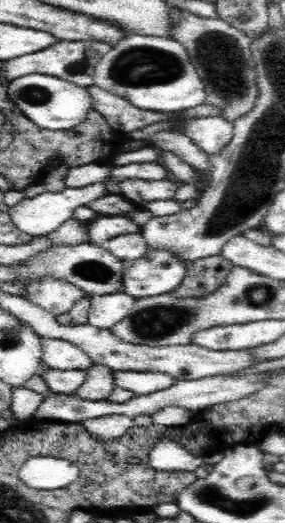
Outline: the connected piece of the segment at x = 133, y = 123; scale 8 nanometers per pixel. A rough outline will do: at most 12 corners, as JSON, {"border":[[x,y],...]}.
{"border":[[85,87],[92,106],[111,128],[134,129],[168,124],[165,132],[184,134],[193,119],[185,111],[141,110],[126,98]]}

